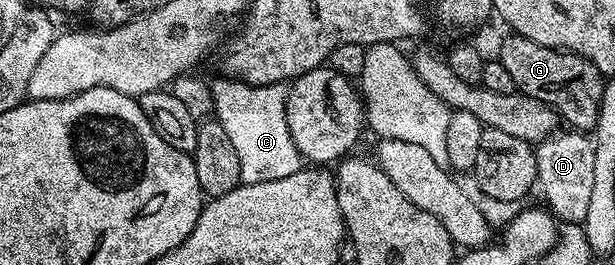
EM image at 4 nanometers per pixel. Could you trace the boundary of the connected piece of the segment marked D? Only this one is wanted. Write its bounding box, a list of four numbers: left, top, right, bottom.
[534,132,594,224]

